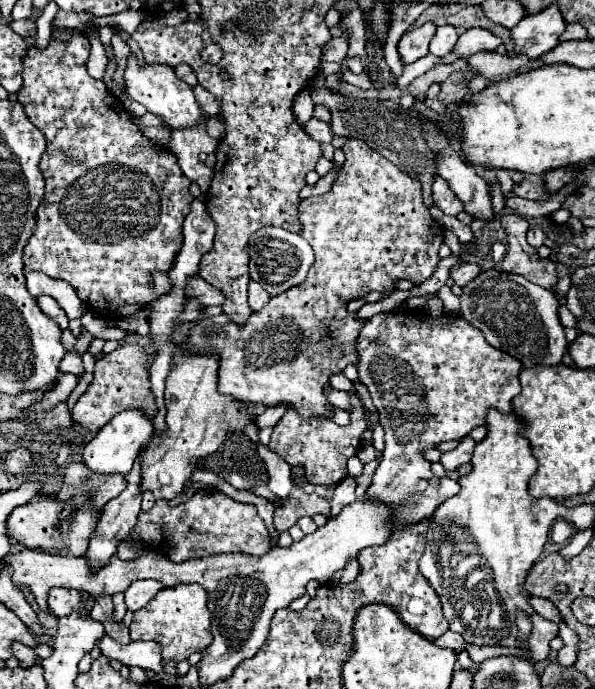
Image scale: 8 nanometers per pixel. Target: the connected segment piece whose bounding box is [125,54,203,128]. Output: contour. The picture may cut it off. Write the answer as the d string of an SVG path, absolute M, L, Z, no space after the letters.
M135 54L129 56L127 68L125 68L125 84L127 84L127 94L141 102L149 112L161 116L165 120L167 128L183 128L183 126L193 126L201 122L203 114L201 108L197 106L193 98L193 90L189 84L179 80L175 76L175 70L165 64L141 64Z

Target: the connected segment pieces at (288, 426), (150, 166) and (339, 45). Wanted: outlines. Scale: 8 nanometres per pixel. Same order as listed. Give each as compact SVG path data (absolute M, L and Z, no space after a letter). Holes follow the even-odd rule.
M353 404L349 410L351 422L347 426L337 426L323 418L303 418L293 406L287 408L285 416L273 430L269 448L275 450L287 464L301 466L305 478L313 484L339 484L347 476L347 460L355 456L361 448L361 434L367 430L367 412L361 404Z
M51 26L51 40L47 44L47 48L37 48L31 46L27 48L21 64L23 64L23 86L17 92L19 102L25 108L27 118L45 134L47 140L47 148L41 156L39 162L39 170L43 172L43 178L47 182L45 186L45 196L41 200L41 206L37 208L37 224L33 228L33 236L29 238L25 252L23 252L23 266L25 270L41 270L47 276L53 278L61 278L67 280L71 286L75 286L75 290L79 292L81 300L89 302L89 308L101 316L109 316L109 318L121 318L121 316L133 316L137 310L141 310L145 304L149 304L151 300L155 300L155 296L163 296L163 292L167 292L167 270L171 268L171 264L175 262L177 250L181 248L181 226L183 226L183 218L189 212L189 204L193 200L193 196L189 194L189 178L181 172L179 164L177 164L177 156L173 156L173 152L169 152L163 146L151 144L137 128L137 124L131 120L123 108L123 104L107 90L107 86L101 80L95 80L89 76L87 72L87 58L89 58L89 38L83 36L77 30L71 28L55 28ZM65 32L69 34L67 40L57 40L57 34ZM153 272L153 286L149 286L147 282L147 274Z
M343 36L333 38L323 46L323 60L327 62L341 62L345 54L347 54L347 42L343 40Z

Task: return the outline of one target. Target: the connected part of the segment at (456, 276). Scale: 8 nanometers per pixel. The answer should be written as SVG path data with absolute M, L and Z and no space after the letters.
M465 262L465 264L461 264L461 266L453 266L451 270L449 270L449 278L457 284L457 286L467 286L475 276L479 276L479 272L481 272L481 266L479 264L475 264L475 262Z

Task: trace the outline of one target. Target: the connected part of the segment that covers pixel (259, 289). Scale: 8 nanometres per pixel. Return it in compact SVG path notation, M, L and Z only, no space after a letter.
M255 280L249 282L249 306L251 306L253 312L261 310L267 304L269 298L271 298L269 292L259 282L255 282Z

